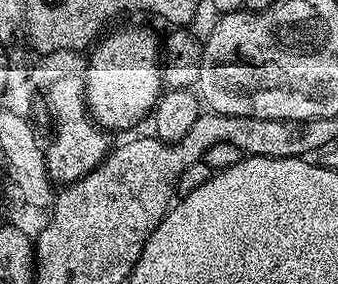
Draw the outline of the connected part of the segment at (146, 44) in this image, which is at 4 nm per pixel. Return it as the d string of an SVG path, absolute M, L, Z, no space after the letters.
M143 25L114 29L100 36L90 50L87 70L81 73L87 112L104 131L133 128L146 113L147 117L154 110L165 89L160 38L155 38L154 31Z

